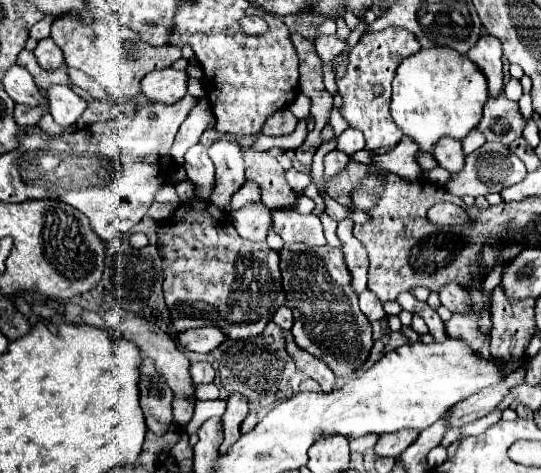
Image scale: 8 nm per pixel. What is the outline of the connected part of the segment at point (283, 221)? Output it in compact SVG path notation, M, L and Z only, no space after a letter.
M296 209L274 211L274 231L286 243L304 243L310 247L326 245L322 221L316 215L300 215Z

